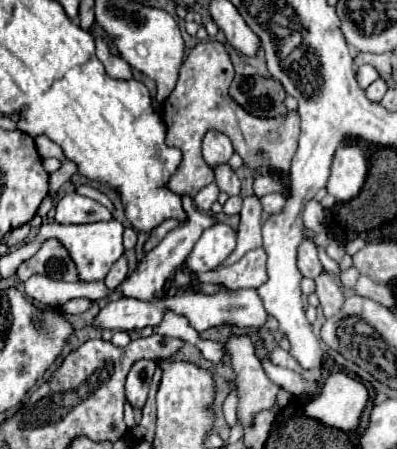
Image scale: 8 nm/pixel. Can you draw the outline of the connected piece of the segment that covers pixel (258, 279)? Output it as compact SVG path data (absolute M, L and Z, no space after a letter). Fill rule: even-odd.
M254 248L232 266L200 274L200 282L222 282L232 290L258 288L266 282L266 252L264 248Z

